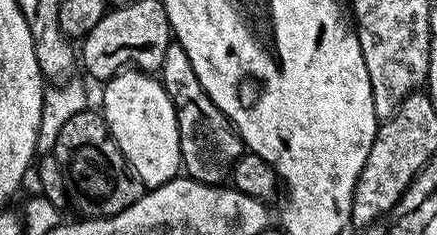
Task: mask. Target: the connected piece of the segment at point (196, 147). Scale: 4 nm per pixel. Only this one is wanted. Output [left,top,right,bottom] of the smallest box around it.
[159,41,243,185]

